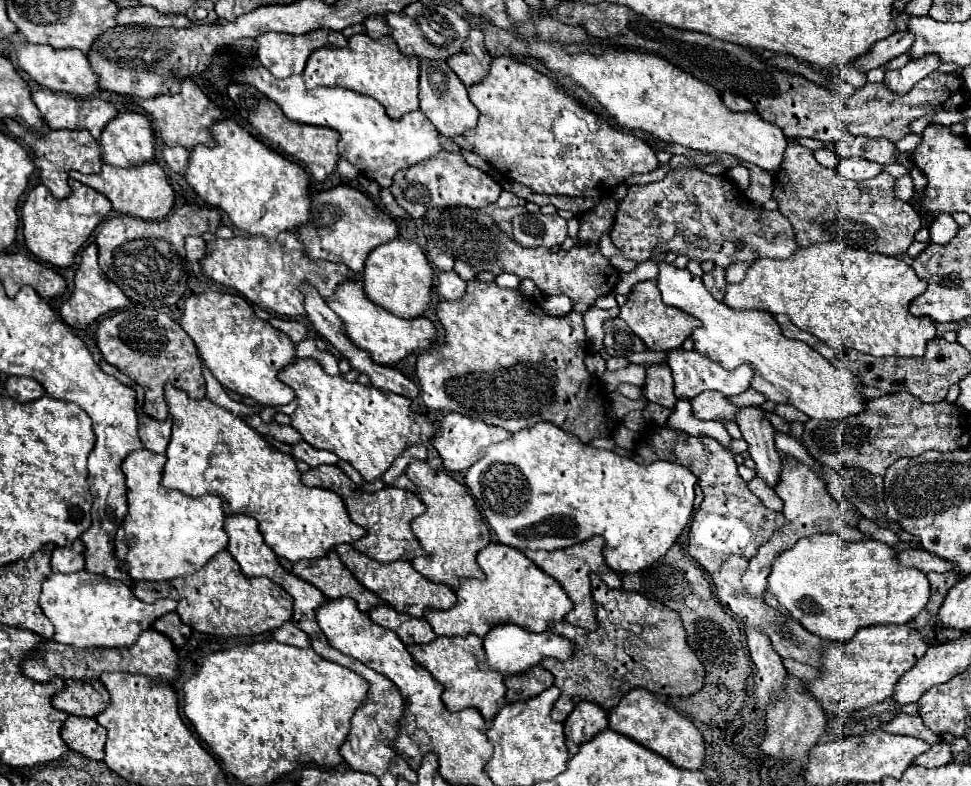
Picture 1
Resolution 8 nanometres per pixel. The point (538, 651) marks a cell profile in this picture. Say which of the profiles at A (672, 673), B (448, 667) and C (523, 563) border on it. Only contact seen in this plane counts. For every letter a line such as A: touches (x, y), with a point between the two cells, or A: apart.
A: touches (567, 639)
B: touches (485, 660)
C: touches (515, 625)

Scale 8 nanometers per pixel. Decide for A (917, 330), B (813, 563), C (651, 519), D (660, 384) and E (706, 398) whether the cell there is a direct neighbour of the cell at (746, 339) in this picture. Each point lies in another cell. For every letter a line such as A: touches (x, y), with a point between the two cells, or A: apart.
A: touches (747, 309)
B: apart
C: apart
D: apart
E: apart

